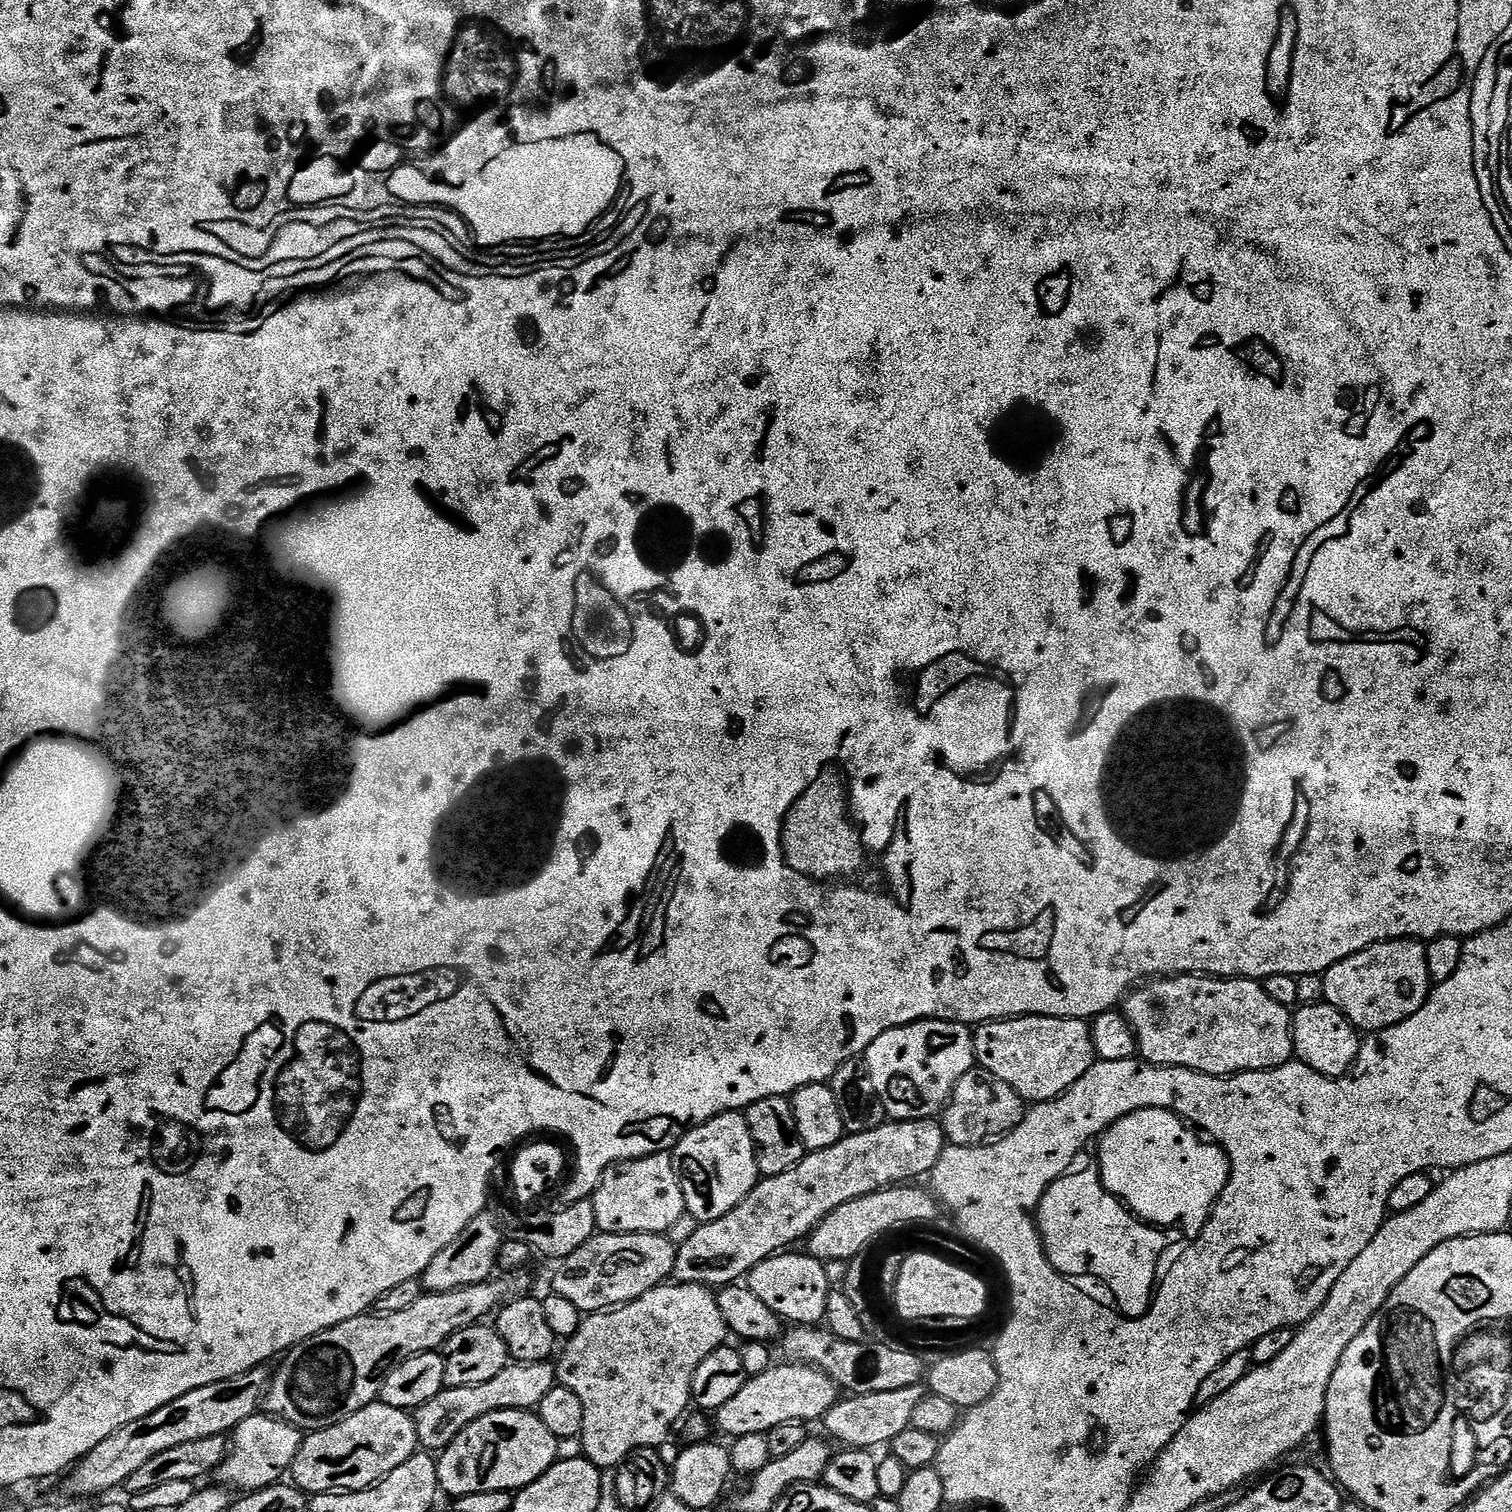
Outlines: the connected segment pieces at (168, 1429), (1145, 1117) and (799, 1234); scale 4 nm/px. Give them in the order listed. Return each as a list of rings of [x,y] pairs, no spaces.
[[[261,1366],[254,1370],[246,1370],[246,1374],[238,1374],[234,1378],[226,1378],[222,1382],[210,1382],[210,1386],[198,1386],[198,1390],[190,1390],[190,1394],[182,1394],[182,1398],[174,1398],[162,1410],[154,1410],[154,1414],[146,1414],[146,1418],[138,1418],[138,1422],[126,1422],[110,1438],[102,1438],[90,1454],[86,1454],[67,1473],[68,1492],[72,1498],[89,1498],[99,1492],[108,1492],[111,1488],[127,1485],[130,1474],[141,1468],[154,1454],[163,1454],[173,1446],[182,1446],[182,1442],[195,1442],[197,1438],[214,1438],[231,1433],[246,1418],[257,1415],[261,1411],[262,1401],[268,1393],[270,1372]]]
[[[1151,1110],[1131,1114],[1107,1134],[1104,1140],[1104,1180],[1108,1180],[1108,1188],[1112,1188],[1112,1192],[1120,1192],[1136,1212],[1144,1212],[1149,1219],[1164,1223],[1181,1220],[1184,1228],[1195,1236],[1196,1228],[1206,1226],[1216,1199],[1228,1186],[1227,1165],[1216,1148],[1200,1144],[1200,1139],[1195,1139],[1194,1134],[1180,1127],[1170,1112]]]
[[[936,1118],[926,1120],[892,1120],[874,1130],[853,1132],[844,1135],[834,1146],[826,1150],[808,1152],[802,1162],[798,1162],[786,1174],[765,1176],[742,1198],[742,1202],[730,1214],[722,1218],[701,1223],[686,1242],[676,1250],[676,1265],[672,1276],[682,1284],[707,1284],[723,1286],[743,1281],[748,1273],[766,1258],[777,1255],[778,1250],[803,1241],[838,1206],[854,1198],[862,1198],[882,1188],[891,1188],[905,1182],[915,1181],[915,1176],[927,1177],[942,1158],[946,1147],[944,1127]]]

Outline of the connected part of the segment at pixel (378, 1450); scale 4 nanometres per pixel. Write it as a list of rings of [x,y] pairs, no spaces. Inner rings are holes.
[[[377,1402],[350,1414],[334,1426],[307,1433],[301,1439],[290,1476],[293,1476],[295,1487],[305,1494],[361,1492],[363,1488],[377,1484],[383,1476],[390,1474],[390,1470],[398,1470],[406,1458],[418,1451],[419,1444],[413,1413]]]

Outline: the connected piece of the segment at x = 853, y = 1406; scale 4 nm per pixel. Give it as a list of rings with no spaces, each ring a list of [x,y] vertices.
[[[923,1383],[905,1386],[902,1390],[882,1390],[861,1396],[849,1395],[847,1398],[837,1399],[836,1405],[824,1416],[822,1427],[829,1432],[827,1435],[837,1445],[840,1443],[840,1446],[845,1449],[876,1450],[879,1444],[891,1445],[892,1440],[898,1438],[898,1434],[902,1434],[902,1430],[910,1426],[914,1406],[922,1402],[924,1395],[926,1395],[926,1388]]]

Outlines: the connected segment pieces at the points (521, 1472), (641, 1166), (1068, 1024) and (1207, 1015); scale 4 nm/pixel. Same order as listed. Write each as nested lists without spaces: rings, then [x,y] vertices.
[[[498,1410],[470,1422],[450,1446],[439,1453],[436,1461],[441,1493],[449,1492],[452,1498],[466,1494],[482,1494],[486,1490],[515,1493],[530,1486],[561,1455],[561,1441],[546,1430],[542,1418],[535,1411]]]
[[[655,1152],[637,1160],[613,1164],[602,1174],[592,1193],[594,1218],[600,1232],[659,1232],[667,1234],[670,1226],[686,1214],[684,1195],[678,1174],[668,1152]]]
[[[1013,1016],[1011,1020],[990,1020],[979,1025],[974,1039],[977,1065],[1008,1082],[1025,1102],[1053,1100],[1062,1095],[1098,1059],[1088,1020]]]
[[[1165,974],[1149,979],[1140,987],[1129,991],[1122,1004],[1123,1014],[1136,1034],[1139,1059],[1170,1068],[1189,1068],[1211,1076],[1265,1072],[1267,1068],[1277,1068],[1293,1059],[1292,1012],[1274,1002],[1261,981],[1207,974]]]

